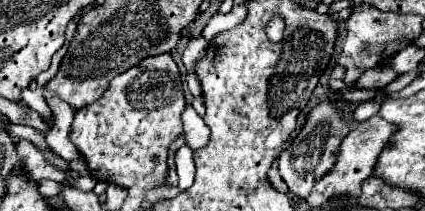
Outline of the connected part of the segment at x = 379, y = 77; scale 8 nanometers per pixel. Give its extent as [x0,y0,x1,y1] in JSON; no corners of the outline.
[354,65,398,89]

